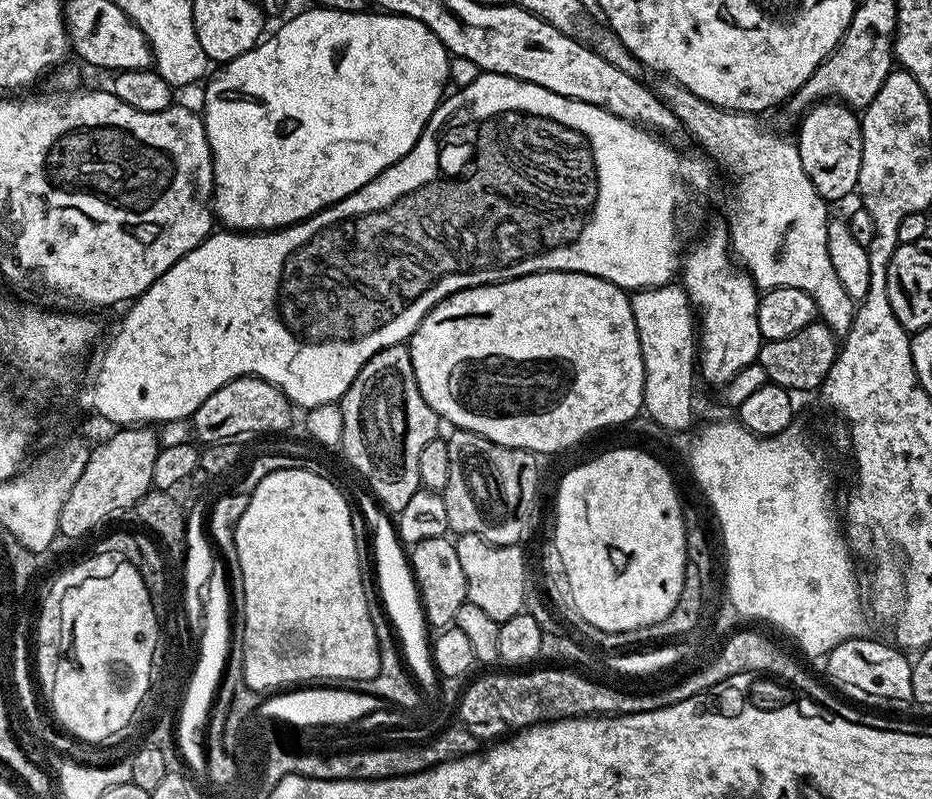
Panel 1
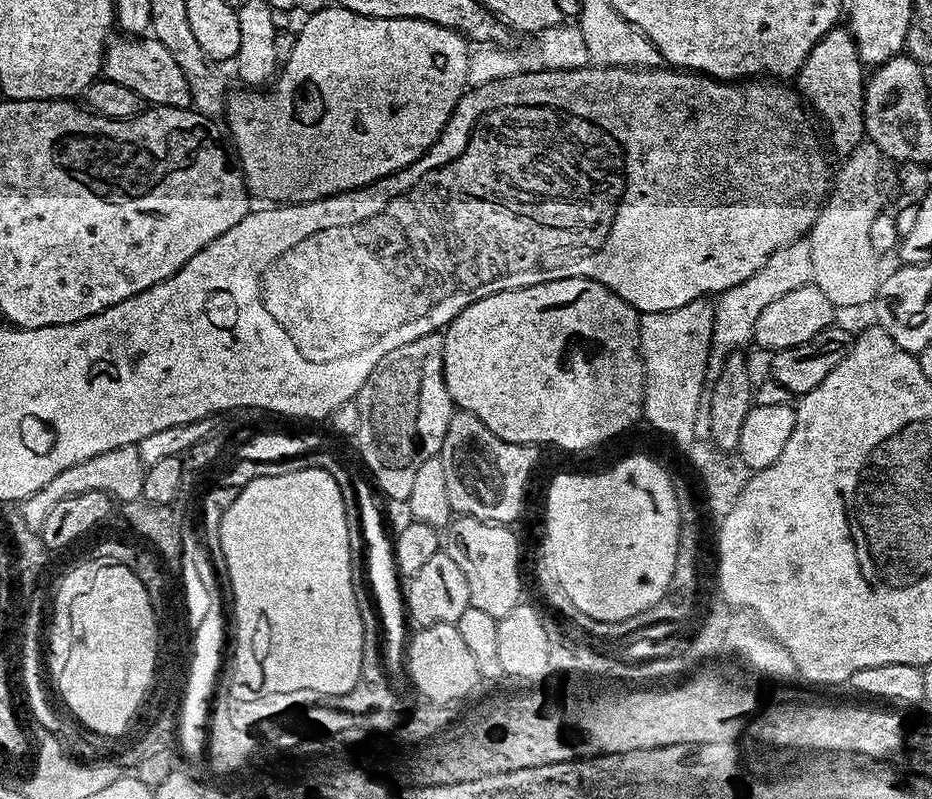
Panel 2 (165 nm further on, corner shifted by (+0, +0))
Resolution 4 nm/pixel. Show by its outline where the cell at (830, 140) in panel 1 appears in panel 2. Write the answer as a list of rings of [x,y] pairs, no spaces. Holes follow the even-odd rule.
[[[844,26],[832,28],[820,39],[794,77],[795,91],[802,97],[810,112],[812,107],[813,114],[820,119],[820,124],[828,135],[828,144],[837,152],[837,157],[848,156],[854,146],[865,143],[865,83],[866,65],[860,61],[852,34]]]

